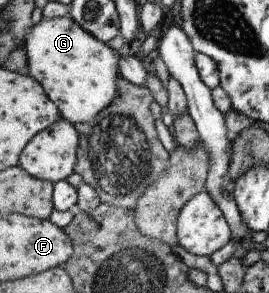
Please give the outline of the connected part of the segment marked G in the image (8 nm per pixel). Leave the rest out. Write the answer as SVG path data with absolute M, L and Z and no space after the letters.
M68 16L41 18L29 27L22 47L28 75L37 80L65 121L72 124L92 121L114 98L119 77L117 60L125 49L119 52L110 49Z

